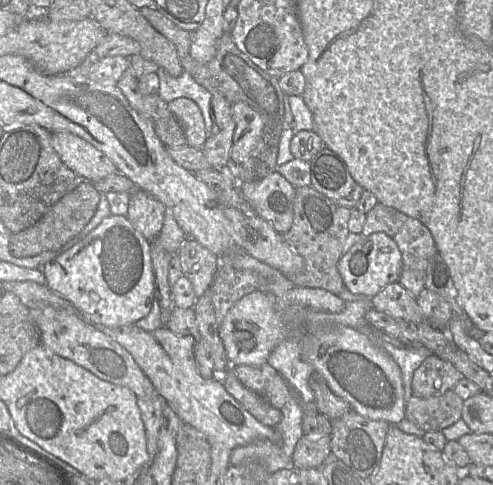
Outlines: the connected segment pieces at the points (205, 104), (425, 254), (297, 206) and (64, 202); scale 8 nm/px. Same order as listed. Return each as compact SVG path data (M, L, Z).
M159 67L157 75L159 78L158 94L165 102L169 103L175 99L185 97L193 100L199 106L204 118L208 137L212 129L212 94L198 84L185 70L178 77L173 77L166 70Z
M379 202L366 213L361 235L377 232L393 238L405 268L425 272L429 260L437 252L433 236L422 222Z
M311 185L296 188L293 209L292 226L282 236L303 257L305 268L300 274L286 277L295 286L322 288L338 295L344 288L344 284L337 269L337 264L345 240L350 233L348 222L352 209L335 204Z
M83 182L73 191L69 192L61 199L59 199L33 226L13 233L10 238L10 252L13 256L18 258L36 256L45 251L57 251L60 253L72 247L75 243L81 240L81 231L89 223L94 216L100 201L100 192L95 189L91 182Z

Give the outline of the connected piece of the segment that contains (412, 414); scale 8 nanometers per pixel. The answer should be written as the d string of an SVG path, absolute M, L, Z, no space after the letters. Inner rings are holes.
M453 391L429 398L411 396L405 418L424 431L441 431L461 418L463 400Z

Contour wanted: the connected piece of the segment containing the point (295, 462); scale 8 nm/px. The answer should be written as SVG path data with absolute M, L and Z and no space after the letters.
M310 433L302 435L292 455L292 466L297 468L321 468L330 453L331 434Z

